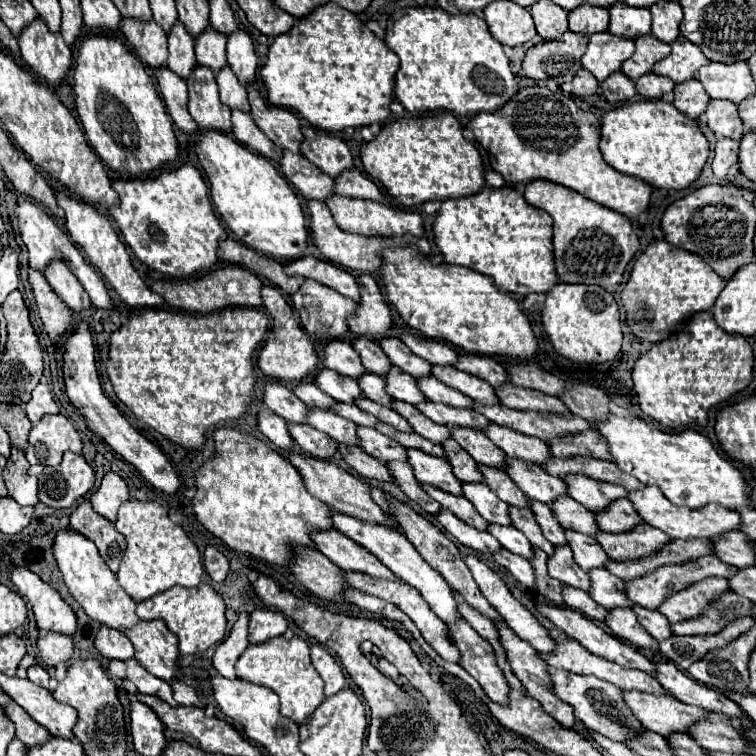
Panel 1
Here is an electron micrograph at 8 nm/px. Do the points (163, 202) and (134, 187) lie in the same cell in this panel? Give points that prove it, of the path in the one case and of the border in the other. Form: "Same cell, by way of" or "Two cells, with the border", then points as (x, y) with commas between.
Same cell, by way of (165, 203), (156, 210), (139, 188)

